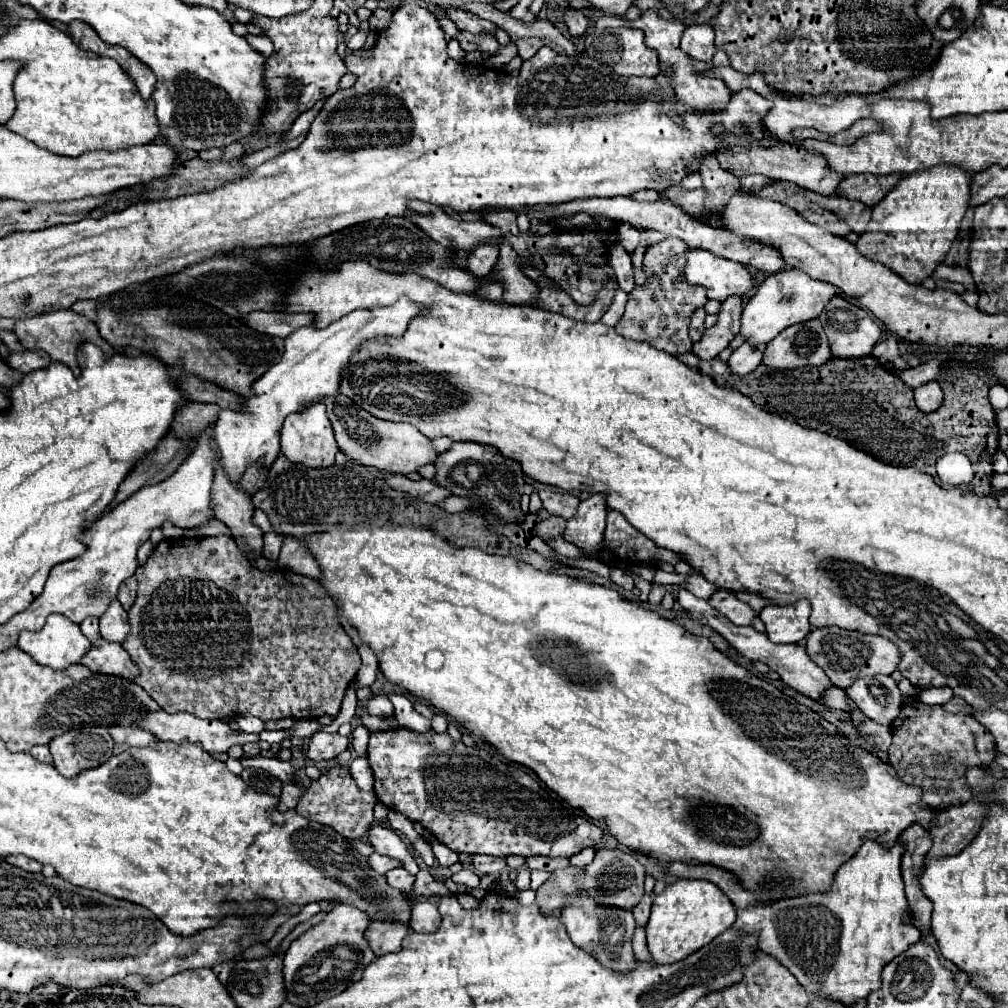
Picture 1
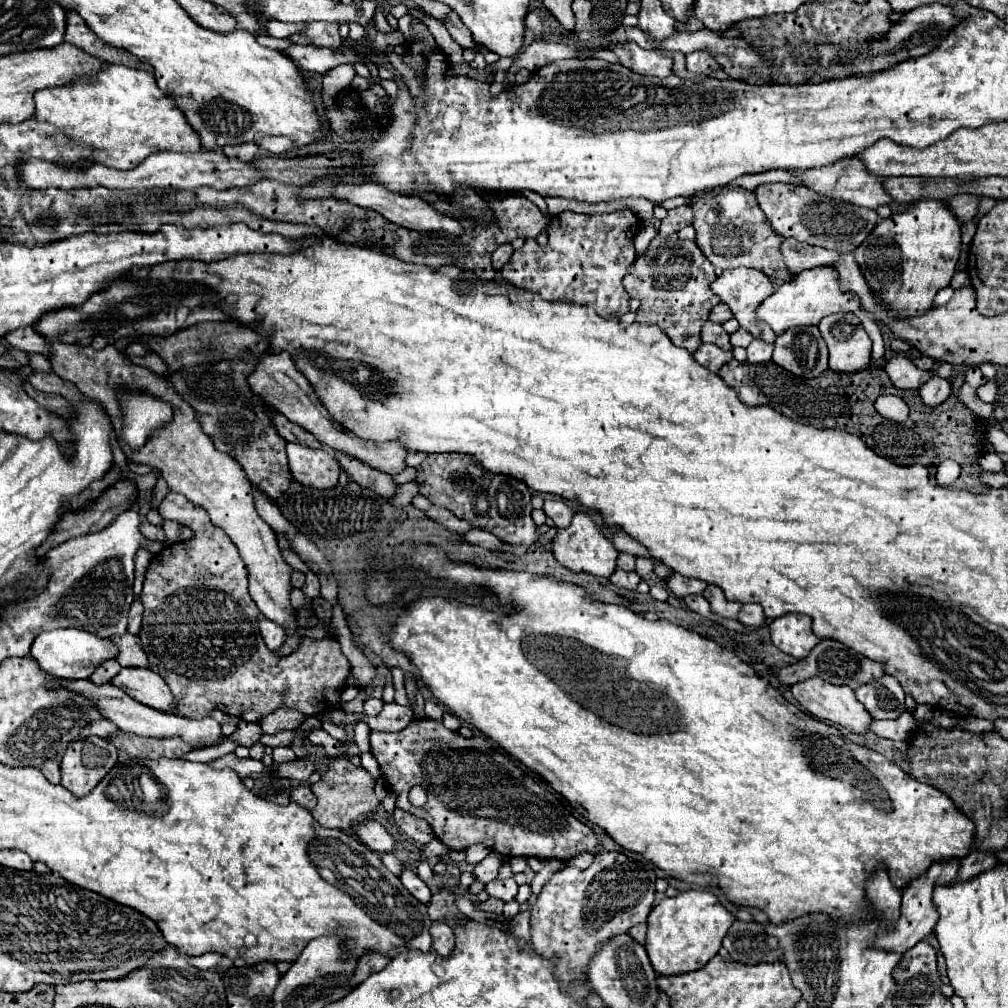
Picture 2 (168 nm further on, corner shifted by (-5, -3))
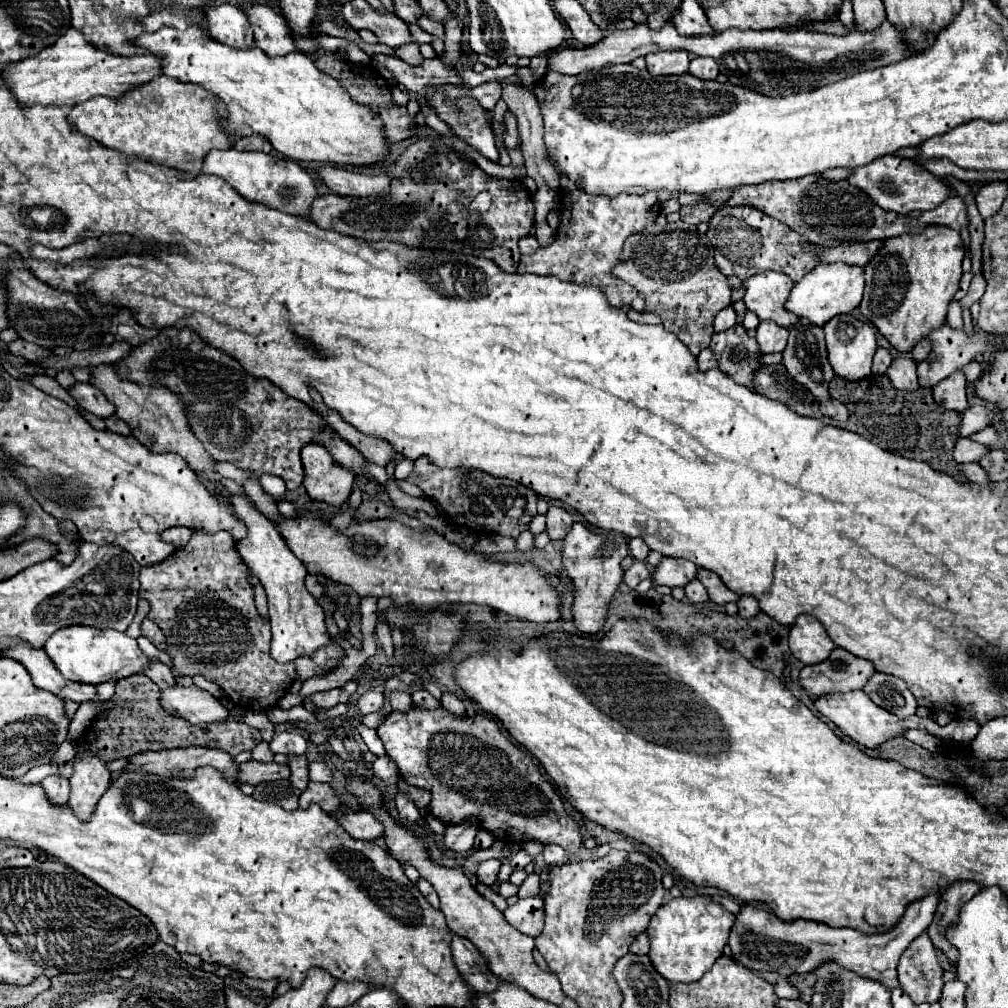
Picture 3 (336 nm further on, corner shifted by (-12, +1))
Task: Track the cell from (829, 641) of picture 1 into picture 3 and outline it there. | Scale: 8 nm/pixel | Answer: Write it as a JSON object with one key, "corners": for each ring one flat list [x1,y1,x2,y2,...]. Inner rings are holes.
{"corners":[[834,648,824,662,804,666,800,670,800,684,810,696,816,698,830,692,850,692,864,688,874,672,876,668,870,660,854,656,844,648]]}

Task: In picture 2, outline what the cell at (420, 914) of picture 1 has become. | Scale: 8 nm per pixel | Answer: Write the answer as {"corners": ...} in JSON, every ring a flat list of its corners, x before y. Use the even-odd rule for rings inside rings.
{"corners":[[433,922,431,936,433,936,433,948,437,954,447,956,451,952,451,948,455,948,455,934,453,934,451,926,447,926,443,922]]}

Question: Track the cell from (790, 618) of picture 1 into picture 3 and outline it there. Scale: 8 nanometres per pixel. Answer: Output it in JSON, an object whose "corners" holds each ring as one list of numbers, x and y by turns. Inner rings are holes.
{"corners":[[800,614,788,634,790,652,804,664,818,664,834,650,834,642,828,638,824,626,808,614]]}

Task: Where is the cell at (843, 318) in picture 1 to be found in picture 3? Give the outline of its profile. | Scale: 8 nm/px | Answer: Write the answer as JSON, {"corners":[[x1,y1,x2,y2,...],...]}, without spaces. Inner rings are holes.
{"corners":[[838,314,832,320,828,320,824,324,824,332,826,332,826,346,828,346,828,358,830,364,834,368,834,372,846,380,858,380,858,378,866,378,870,374,870,366,872,366,872,356,876,352,876,334,874,328,852,316,852,314]]}

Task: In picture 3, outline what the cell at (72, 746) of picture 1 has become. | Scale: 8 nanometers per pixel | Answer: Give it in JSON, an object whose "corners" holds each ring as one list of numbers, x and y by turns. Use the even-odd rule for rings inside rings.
{"corners":[[84,748,76,752,72,768,74,774,70,776,70,806,78,818,88,818,98,804,98,798,110,786,110,770,100,756]]}

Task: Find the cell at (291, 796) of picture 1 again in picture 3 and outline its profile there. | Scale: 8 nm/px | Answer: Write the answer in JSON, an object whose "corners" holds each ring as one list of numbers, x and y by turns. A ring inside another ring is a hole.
{"corners":[[310,782,308,788,300,794,300,808,308,806,310,802,316,802,328,814,340,806,340,800,330,788,330,784,316,784,316,782]]}

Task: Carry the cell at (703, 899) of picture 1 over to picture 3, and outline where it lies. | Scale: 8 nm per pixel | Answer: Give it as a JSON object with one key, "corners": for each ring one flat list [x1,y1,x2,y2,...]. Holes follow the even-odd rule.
{"corners":[[680,896,672,898,652,916,648,924,650,936,650,960,654,968,668,982,692,982,706,974,714,962,722,956,722,948,728,942,730,928,736,916,730,914,722,904,708,896]]}

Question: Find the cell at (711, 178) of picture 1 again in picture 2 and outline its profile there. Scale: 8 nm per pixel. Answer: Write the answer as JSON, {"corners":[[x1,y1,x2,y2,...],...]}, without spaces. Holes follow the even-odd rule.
{"corners":[[721,186,711,192,693,196,693,212,695,212,693,228,697,230,695,242,715,268,719,270,733,270,739,266,757,268,767,276,779,280,791,280,795,276,787,270,787,266,783,266,783,256,779,254,783,238,775,234,775,230,771,230,771,224,761,212,753,192]]}

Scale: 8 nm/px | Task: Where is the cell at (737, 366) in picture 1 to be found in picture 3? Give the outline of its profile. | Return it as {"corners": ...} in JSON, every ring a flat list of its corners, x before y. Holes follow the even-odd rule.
{"corners":[[760,322,760,326,758,326,756,332,758,332,756,334,756,342,758,342,762,354,782,352,786,348,788,328,776,326,776,322]]}

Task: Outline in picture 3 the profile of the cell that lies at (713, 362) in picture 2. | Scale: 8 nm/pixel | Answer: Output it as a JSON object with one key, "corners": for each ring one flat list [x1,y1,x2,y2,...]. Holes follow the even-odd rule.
{"corners":[[704,348,700,354,698,354,698,368,700,370,712,370,712,368,718,368,718,360,714,356,714,352,710,348]]}

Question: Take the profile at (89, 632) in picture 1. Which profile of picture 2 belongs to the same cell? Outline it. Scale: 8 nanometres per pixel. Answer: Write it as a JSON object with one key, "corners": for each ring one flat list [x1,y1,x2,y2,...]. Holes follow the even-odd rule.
{"corners":[[107,660,95,669,90,680,96,685,102,685,110,682,110,680,118,674,121,666,116,660]]}

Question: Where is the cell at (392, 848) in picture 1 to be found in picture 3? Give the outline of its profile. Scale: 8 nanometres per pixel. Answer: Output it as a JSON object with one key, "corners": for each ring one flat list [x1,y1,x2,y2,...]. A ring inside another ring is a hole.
{"corners":[[360,810,360,812,348,812,348,814,342,814,342,816,338,814,336,818,342,824,342,828,348,830,348,834,352,838,366,840,366,842,382,838,384,824,378,822,374,818,374,814,370,814,370,812,364,812,364,810]]}

